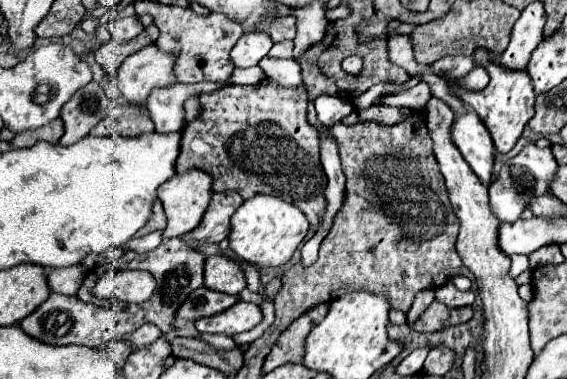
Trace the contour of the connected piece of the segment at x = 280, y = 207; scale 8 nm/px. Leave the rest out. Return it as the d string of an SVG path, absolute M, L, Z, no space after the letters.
M255 195L255 199L247 199L247 203L243 203L231 217L227 239L229 249L243 261L255 267L279 267L293 257L307 229L307 217L295 205L271 195Z

